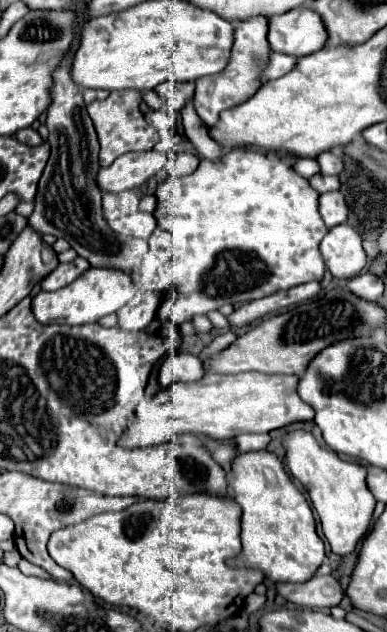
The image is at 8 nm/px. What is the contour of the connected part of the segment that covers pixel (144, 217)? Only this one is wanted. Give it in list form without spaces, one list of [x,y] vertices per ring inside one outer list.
[[[135,212],[135,214],[129,214],[129,216],[123,216],[115,222],[109,222],[109,228],[115,232],[115,234],[121,234],[121,236],[135,236],[135,238],[149,238],[153,228],[155,228],[155,218],[147,212]]]

